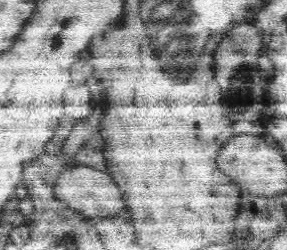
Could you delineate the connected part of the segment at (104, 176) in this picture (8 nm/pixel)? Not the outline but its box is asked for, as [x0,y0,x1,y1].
[56,164,127,219]

